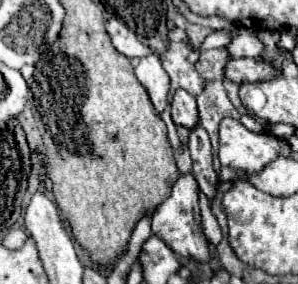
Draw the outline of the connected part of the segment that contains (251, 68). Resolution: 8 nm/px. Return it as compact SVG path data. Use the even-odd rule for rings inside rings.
M229 58L223 70L223 78L231 80L233 84L243 82L267 82L271 78L277 78L279 70L273 62L267 62L265 58Z

